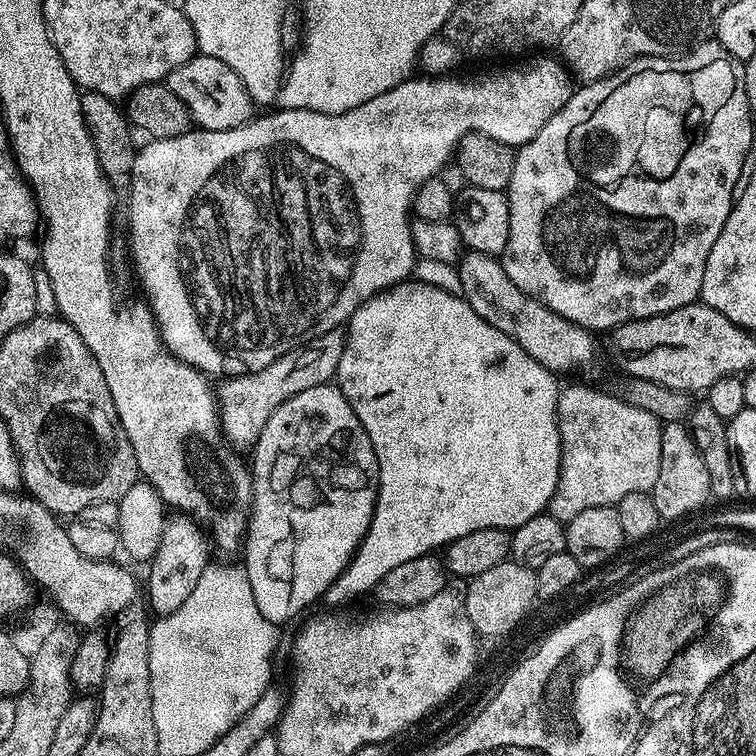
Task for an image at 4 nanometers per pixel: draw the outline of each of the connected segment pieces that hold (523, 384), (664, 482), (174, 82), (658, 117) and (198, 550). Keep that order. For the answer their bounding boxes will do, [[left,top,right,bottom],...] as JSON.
[[327,278,560,602],[650,422,712,522],[164,53,256,131],[502,43,754,333],[148,514,213,616]]

